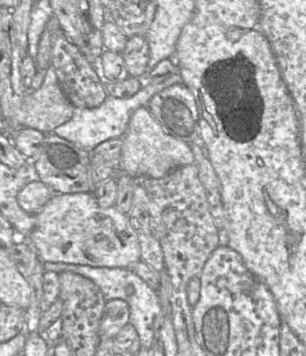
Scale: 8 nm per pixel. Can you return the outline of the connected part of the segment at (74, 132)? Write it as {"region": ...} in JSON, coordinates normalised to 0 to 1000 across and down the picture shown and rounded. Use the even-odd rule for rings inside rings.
{"region":[[[575,183],[552,219],[516,236],[471,233],[458,253],[425,275],[379,275],[353,267],[337,289],[314,303],[245,303],[235,331],[183,357],[170,376],[242,402],[284,427],[301,427],[320,404],[346,393],[402,385],[415,368],[428,323],[454,301],[480,298],[507,264],[585,230],[595,228]]]}

